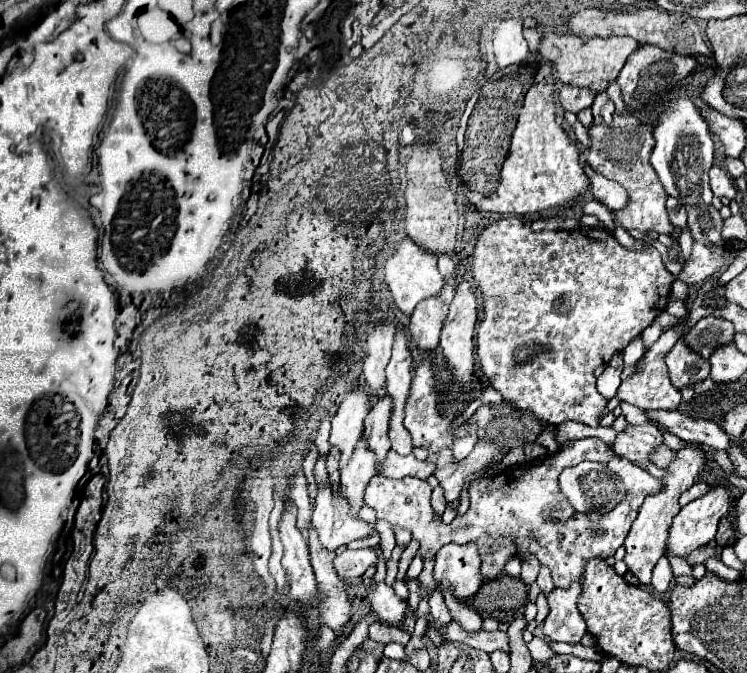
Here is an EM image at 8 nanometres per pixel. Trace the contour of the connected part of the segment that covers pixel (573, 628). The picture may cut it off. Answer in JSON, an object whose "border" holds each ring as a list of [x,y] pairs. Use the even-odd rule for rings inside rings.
{"border":[[[573,582],[569,588],[555,588],[547,594],[549,616],[543,622],[543,634],[551,642],[579,644],[585,636],[585,620],[577,612],[577,598],[581,594],[581,584]]]}

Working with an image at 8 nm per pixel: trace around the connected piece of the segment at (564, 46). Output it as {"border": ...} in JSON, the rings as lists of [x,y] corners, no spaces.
{"border":[[[545,30],[541,34],[541,42],[539,42],[537,52],[555,64],[557,76],[563,84],[591,88],[595,94],[599,94],[601,90],[607,90],[607,84],[611,80],[617,78],[617,74],[621,72],[621,68],[625,66],[625,62],[629,58],[629,54],[637,48],[639,48],[639,44],[633,38],[589,38],[589,40],[581,40],[579,36],[569,34],[569,32],[559,34],[559,32]]]}

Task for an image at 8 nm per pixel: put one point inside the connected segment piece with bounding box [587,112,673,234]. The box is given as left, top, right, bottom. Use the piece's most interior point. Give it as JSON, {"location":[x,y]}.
{"location":[620,151]}

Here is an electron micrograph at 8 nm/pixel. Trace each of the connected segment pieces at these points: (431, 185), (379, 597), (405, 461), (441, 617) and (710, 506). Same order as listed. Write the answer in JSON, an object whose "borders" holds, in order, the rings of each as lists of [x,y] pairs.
{"borders":[[[[423,144],[413,150],[411,160],[407,164],[407,190],[405,190],[405,232],[419,246],[431,248],[435,254],[447,252],[453,254],[457,242],[457,226],[459,226],[459,206],[457,196],[453,194],[449,180],[443,174],[443,158],[439,156],[437,146]]],[[[369,580],[367,584],[367,600],[377,614],[379,622],[389,624],[389,626],[399,626],[399,622],[405,616],[405,602],[393,592],[391,586],[385,582],[373,582]]],[[[393,450],[387,452],[387,458],[381,464],[379,474],[387,476],[387,478],[405,478],[405,476],[413,476],[413,478],[421,478],[425,480],[427,476],[431,476],[435,470],[433,464],[429,462],[421,462],[417,460],[413,454],[409,456],[401,456]]],[[[435,590],[431,594],[431,598],[429,598],[429,612],[435,618],[437,626],[445,626],[445,624],[451,622],[451,614],[449,614],[449,610],[447,610],[447,606],[445,606],[439,590]]],[[[711,486],[711,490],[705,496],[701,496],[697,500],[689,502],[687,506],[683,506],[681,512],[673,518],[673,526],[669,530],[667,554],[675,554],[675,556],[685,558],[693,550],[705,546],[709,540],[713,540],[713,536],[717,532],[717,524],[723,516],[729,514],[729,508],[731,508],[731,498],[729,498],[727,486]]]]}

